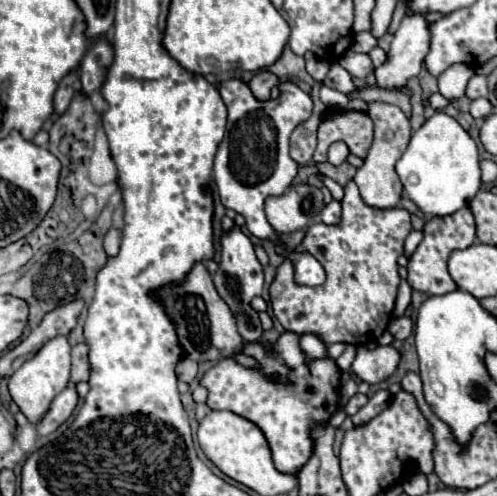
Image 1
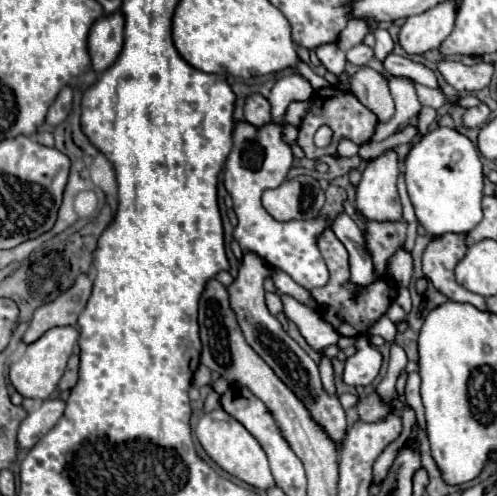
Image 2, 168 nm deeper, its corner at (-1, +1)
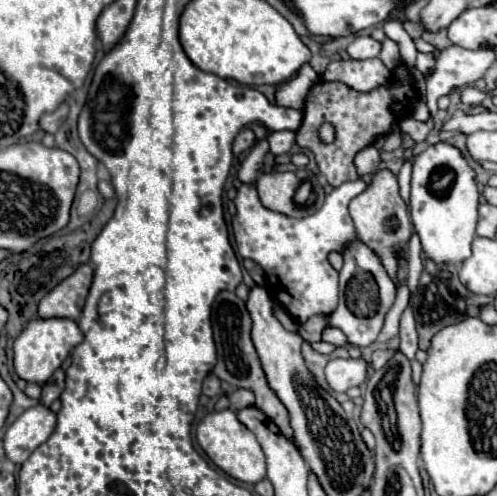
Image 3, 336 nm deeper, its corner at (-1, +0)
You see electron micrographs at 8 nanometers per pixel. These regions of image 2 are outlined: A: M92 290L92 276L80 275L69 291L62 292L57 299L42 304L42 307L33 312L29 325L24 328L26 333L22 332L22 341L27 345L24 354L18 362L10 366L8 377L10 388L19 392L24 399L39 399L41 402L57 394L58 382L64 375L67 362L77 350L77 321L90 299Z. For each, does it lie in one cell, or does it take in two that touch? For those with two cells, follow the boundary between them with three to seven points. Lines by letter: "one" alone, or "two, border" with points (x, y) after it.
A: two, border (77, 327), (72, 325), (50, 327), (27, 345)

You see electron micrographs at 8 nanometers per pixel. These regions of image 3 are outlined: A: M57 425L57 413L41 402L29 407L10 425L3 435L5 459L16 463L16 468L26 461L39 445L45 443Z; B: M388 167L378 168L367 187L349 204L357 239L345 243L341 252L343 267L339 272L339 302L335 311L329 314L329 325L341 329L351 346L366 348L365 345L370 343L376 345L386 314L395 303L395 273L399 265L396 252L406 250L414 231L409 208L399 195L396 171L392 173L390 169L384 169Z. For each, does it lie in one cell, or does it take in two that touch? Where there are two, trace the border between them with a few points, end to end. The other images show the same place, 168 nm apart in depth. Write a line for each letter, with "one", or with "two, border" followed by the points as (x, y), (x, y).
A: one
B: two, border (357, 238), (361, 239), (379, 256), (385, 271), (395, 282)

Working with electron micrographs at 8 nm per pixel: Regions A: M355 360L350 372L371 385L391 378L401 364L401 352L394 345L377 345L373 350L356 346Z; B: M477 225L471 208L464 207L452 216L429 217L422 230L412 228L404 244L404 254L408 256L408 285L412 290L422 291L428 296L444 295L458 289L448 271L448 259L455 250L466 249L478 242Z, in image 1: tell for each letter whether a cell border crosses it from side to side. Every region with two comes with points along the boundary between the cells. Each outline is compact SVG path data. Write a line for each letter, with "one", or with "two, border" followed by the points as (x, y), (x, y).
A: one
B: two, border (422, 230), (422, 236), (418, 245), (408, 256)

